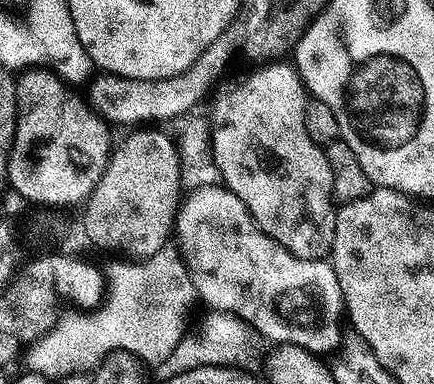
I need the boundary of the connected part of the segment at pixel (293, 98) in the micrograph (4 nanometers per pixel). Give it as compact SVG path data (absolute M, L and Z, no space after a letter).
M270 62L264 66L258 67L257 72L253 72L233 93L230 94L229 100L221 100L217 104L217 120L221 125L212 129L212 147L215 166L220 172L220 179L223 181L224 187L229 191L234 192L236 196L245 203L249 209L249 215L253 218L253 223L261 229L265 235L272 238L276 244L286 248L290 254L297 257L298 260L323 260L330 255L331 252L331 236L333 231L333 221L331 212L328 212L325 207L329 204L329 194L333 192L333 176L329 167L329 161L326 153L321 152L316 143L311 141L309 134L304 128L305 123L305 106L307 96L304 84L301 82L300 76L297 74L296 67L289 62Z

